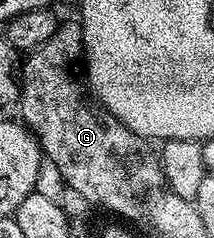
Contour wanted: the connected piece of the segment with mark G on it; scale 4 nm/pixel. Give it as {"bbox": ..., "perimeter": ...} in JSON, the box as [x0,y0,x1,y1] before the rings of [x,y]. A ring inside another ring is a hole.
{"bbox":[17,19,164,216],"perimeter":[[[64,19],[53,38],[46,40],[35,51],[26,53],[24,60],[27,61],[24,64],[22,61],[21,64],[22,83],[17,97],[18,119],[34,134],[39,141],[39,147],[43,149],[44,157],[60,171],[61,180],[71,192],[75,191],[81,199],[88,200],[91,204],[100,204],[119,216],[131,216],[135,212],[135,203],[138,202],[139,196],[146,197],[154,193],[164,183],[163,168],[159,165],[158,155],[147,149],[150,148],[148,141],[142,136],[129,130],[113,114],[105,110],[94,112],[87,105],[88,97],[85,95],[84,85],[81,80],[79,85],[78,78],[71,73],[70,68],[70,64],[82,56],[83,25],[78,19]]]}

